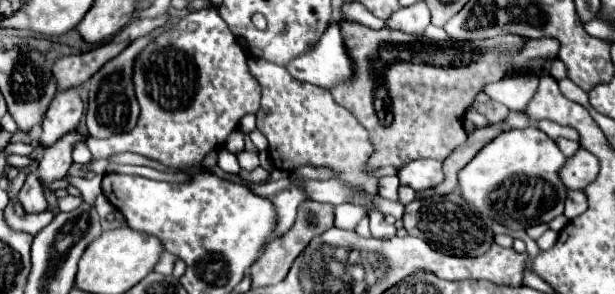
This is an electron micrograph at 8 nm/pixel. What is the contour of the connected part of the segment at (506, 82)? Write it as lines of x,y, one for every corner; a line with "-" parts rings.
514,77
514,79
502,79
498,83
488,85
488,89
484,89
494,101
506,105
512,111
524,109
524,105
528,105
528,101
532,99
532,93
536,91
540,83
540,77

